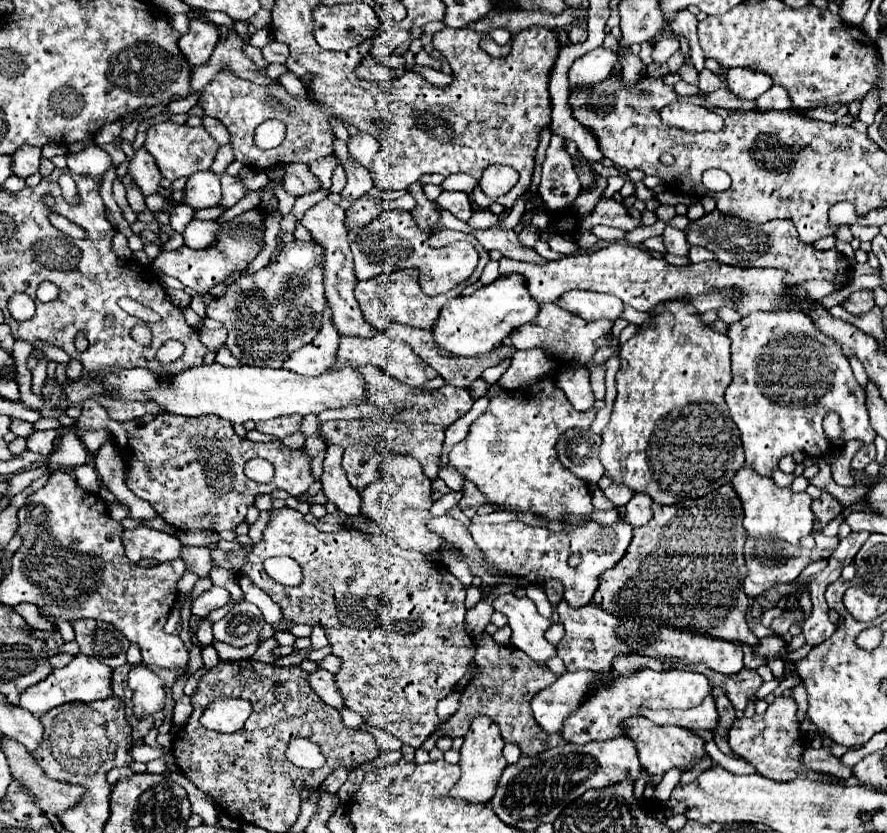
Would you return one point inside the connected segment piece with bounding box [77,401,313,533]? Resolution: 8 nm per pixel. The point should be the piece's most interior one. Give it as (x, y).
(193, 476)

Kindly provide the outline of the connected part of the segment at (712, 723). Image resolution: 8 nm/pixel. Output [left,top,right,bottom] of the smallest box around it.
[641,695,719,731]

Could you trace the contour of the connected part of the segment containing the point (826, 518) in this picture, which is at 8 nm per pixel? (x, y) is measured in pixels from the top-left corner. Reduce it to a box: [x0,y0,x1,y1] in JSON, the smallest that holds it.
[811,489,843,523]

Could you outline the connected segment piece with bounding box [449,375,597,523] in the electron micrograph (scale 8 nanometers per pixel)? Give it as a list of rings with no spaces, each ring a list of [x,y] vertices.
[[[551,375],[529,389],[513,389],[501,397],[491,397],[487,411],[471,423],[469,435],[451,453],[451,465],[469,477],[481,493],[497,507],[511,513],[533,513],[545,521],[565,521],[565,517],[589,517],[593,513],[589,485],[567,471],[555,453],[555,443],[565,429],[589,427],[597,411],[579,412],[561,389],[551,383]]]

